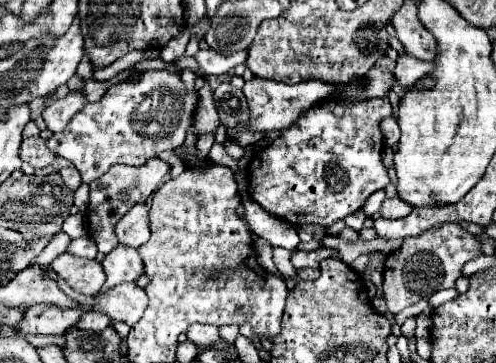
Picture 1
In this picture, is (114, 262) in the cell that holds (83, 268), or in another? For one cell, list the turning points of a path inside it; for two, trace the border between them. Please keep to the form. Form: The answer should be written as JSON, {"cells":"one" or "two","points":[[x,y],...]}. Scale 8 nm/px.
{"cells":"two","points":[[98,294],[98,292],[101,290],[101,287],[105,284],[106,281],[106,273],[103,269],[102,263]]}

